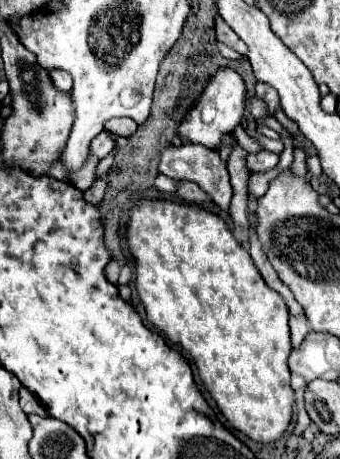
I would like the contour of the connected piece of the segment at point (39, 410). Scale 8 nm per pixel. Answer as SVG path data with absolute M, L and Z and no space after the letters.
M21 387L19 395L21 395L21 409L23 409L27 415L41 415L41 417L47 417L45 407L43 407L25 387Z

